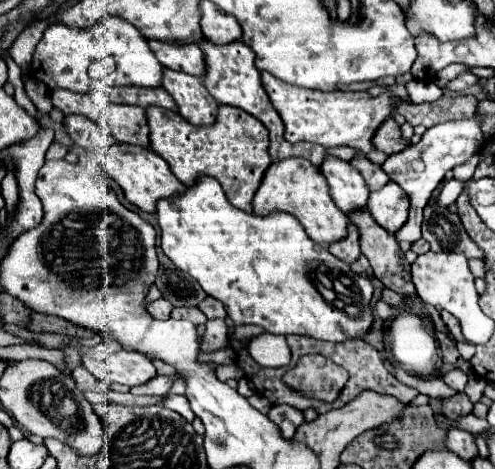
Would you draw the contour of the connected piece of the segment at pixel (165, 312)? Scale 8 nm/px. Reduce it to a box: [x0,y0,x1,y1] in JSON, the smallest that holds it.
[148,299,172,321]

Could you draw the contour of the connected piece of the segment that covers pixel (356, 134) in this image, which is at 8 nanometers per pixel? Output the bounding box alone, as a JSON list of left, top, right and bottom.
[260,71,394,155]

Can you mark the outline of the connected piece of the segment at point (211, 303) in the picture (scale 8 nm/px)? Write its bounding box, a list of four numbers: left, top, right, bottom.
[198,295,226,319]

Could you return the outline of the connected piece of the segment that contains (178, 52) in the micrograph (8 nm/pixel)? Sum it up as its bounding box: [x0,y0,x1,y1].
[148,39,204,77]

